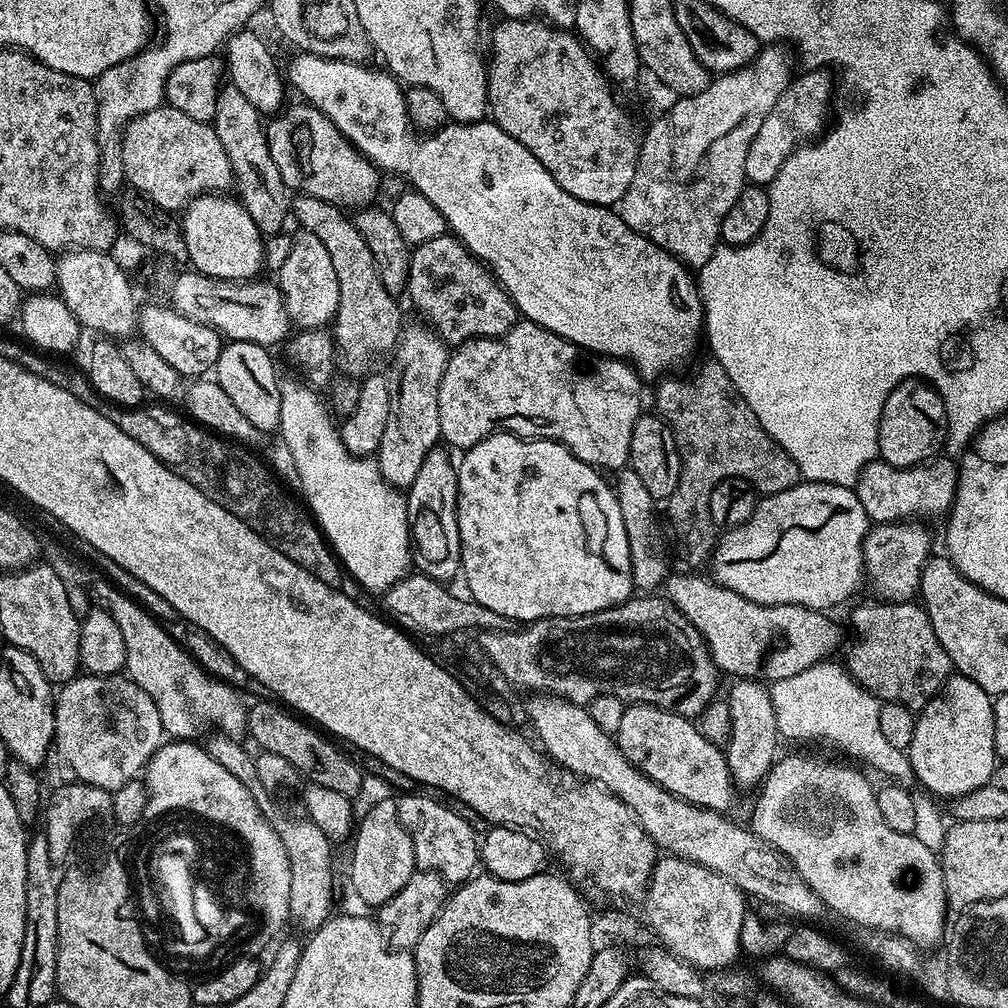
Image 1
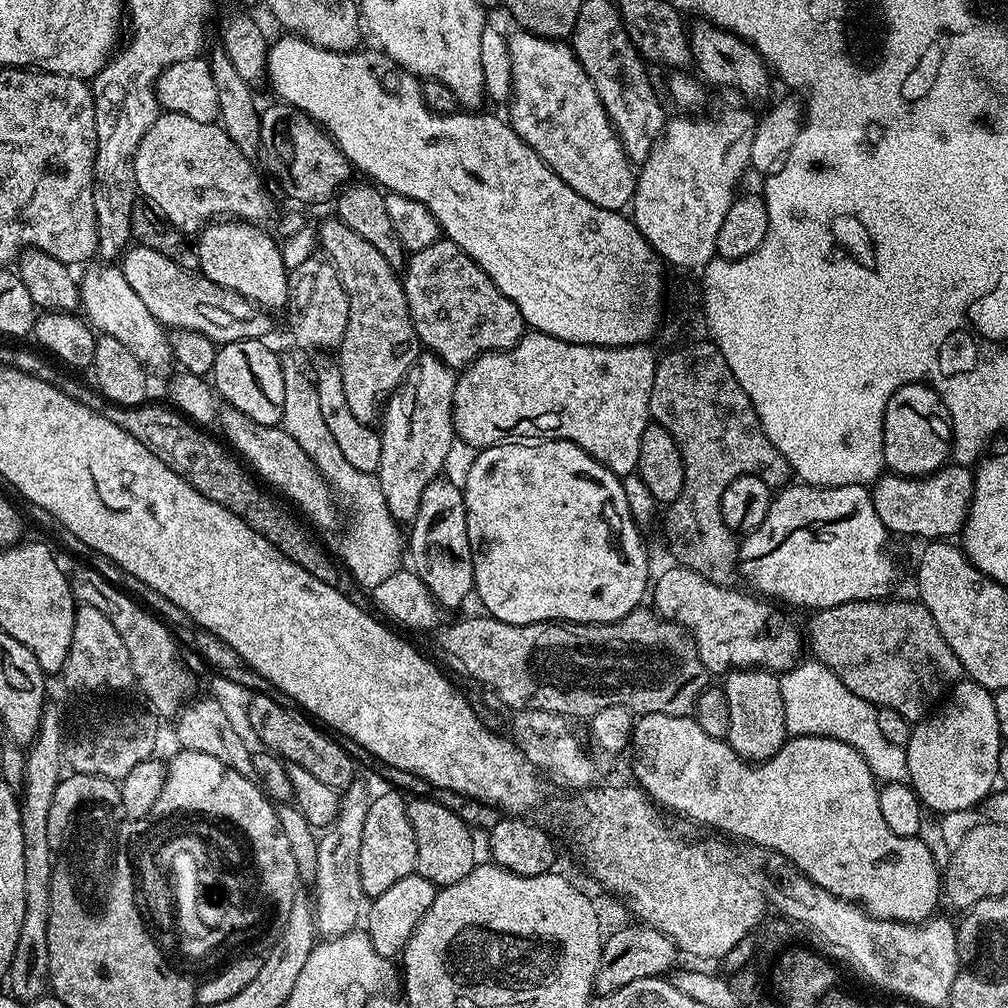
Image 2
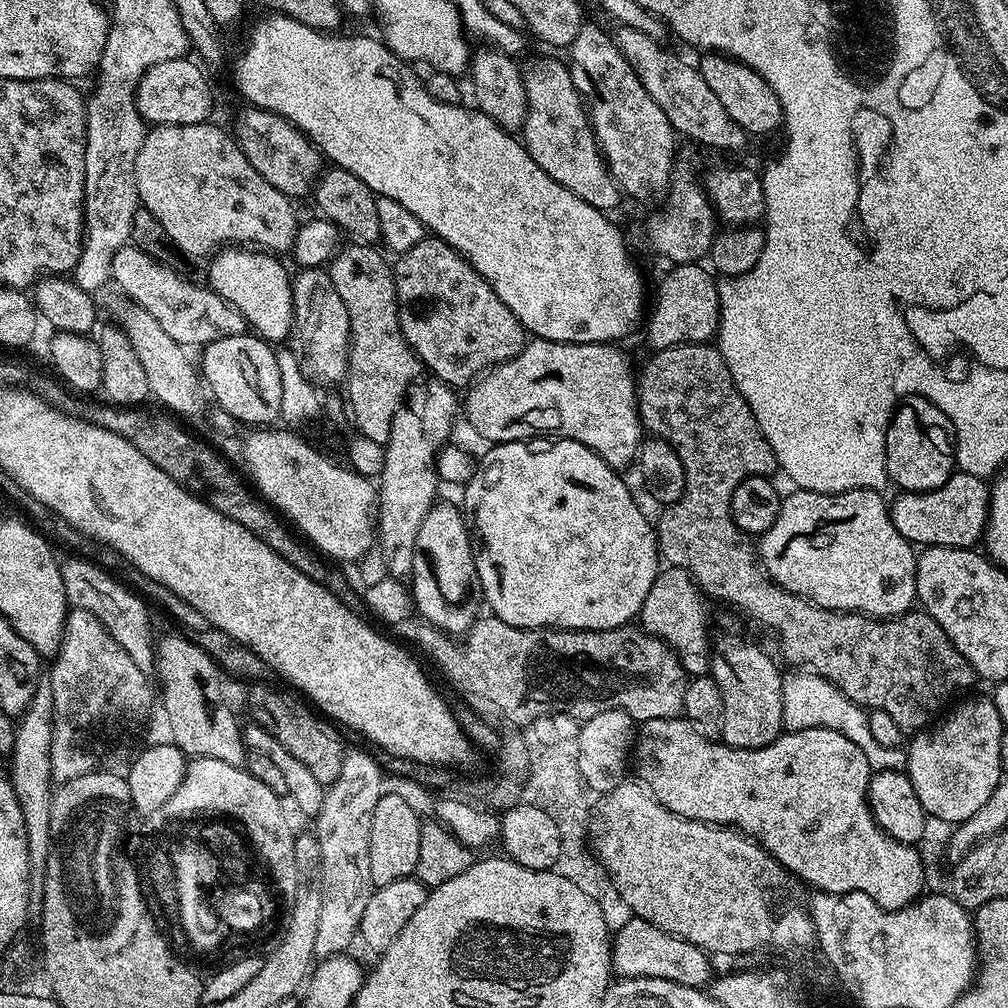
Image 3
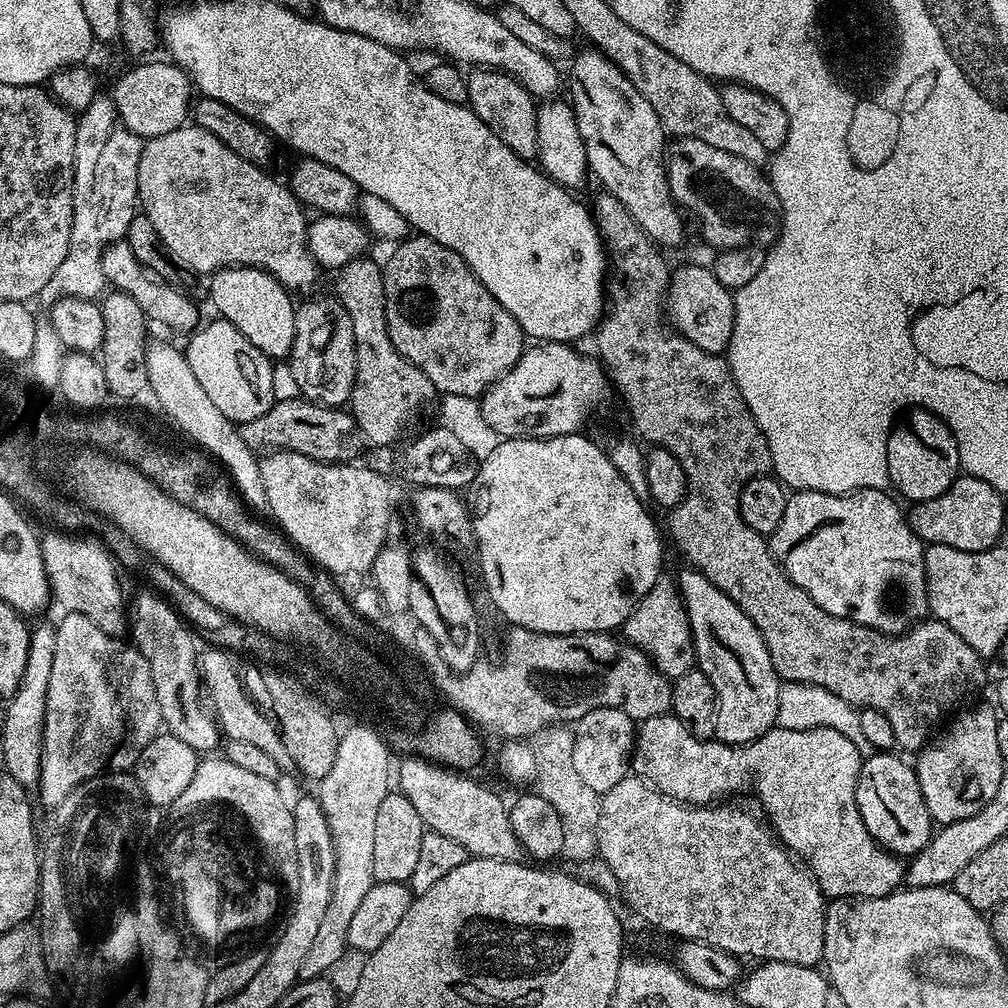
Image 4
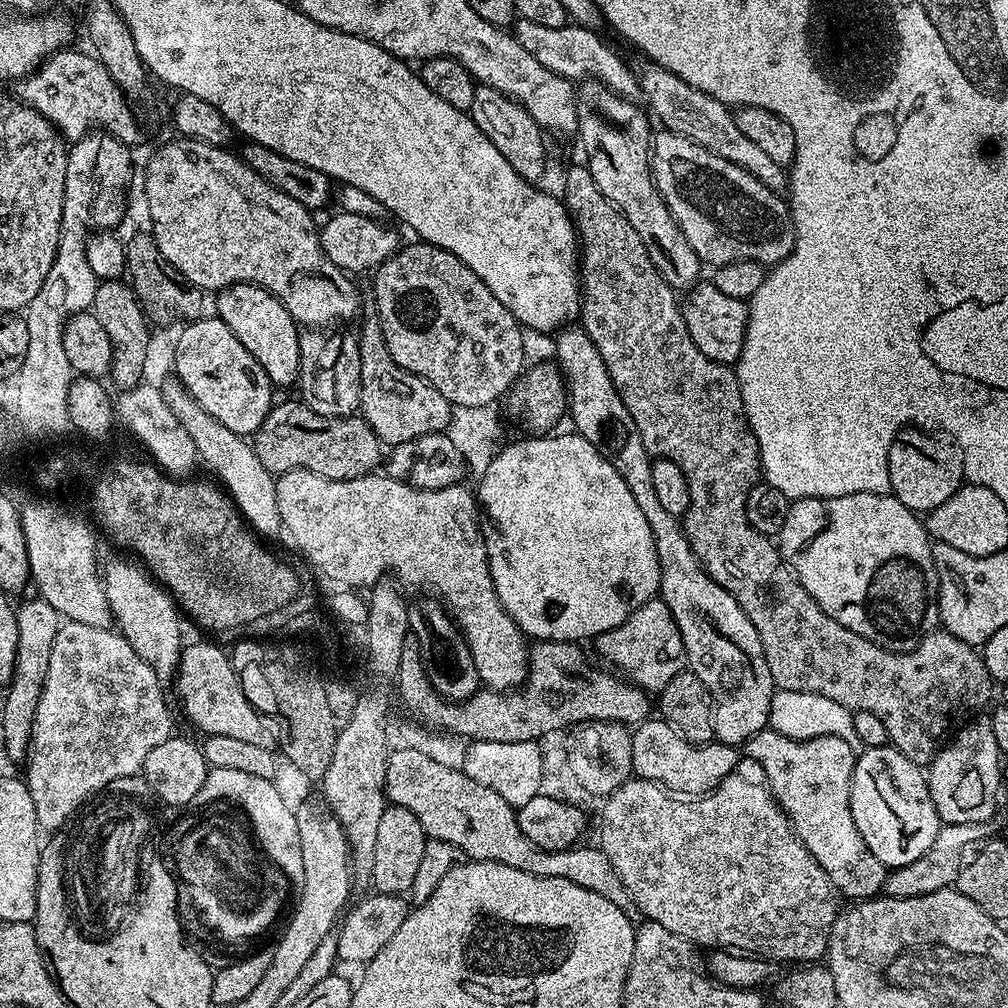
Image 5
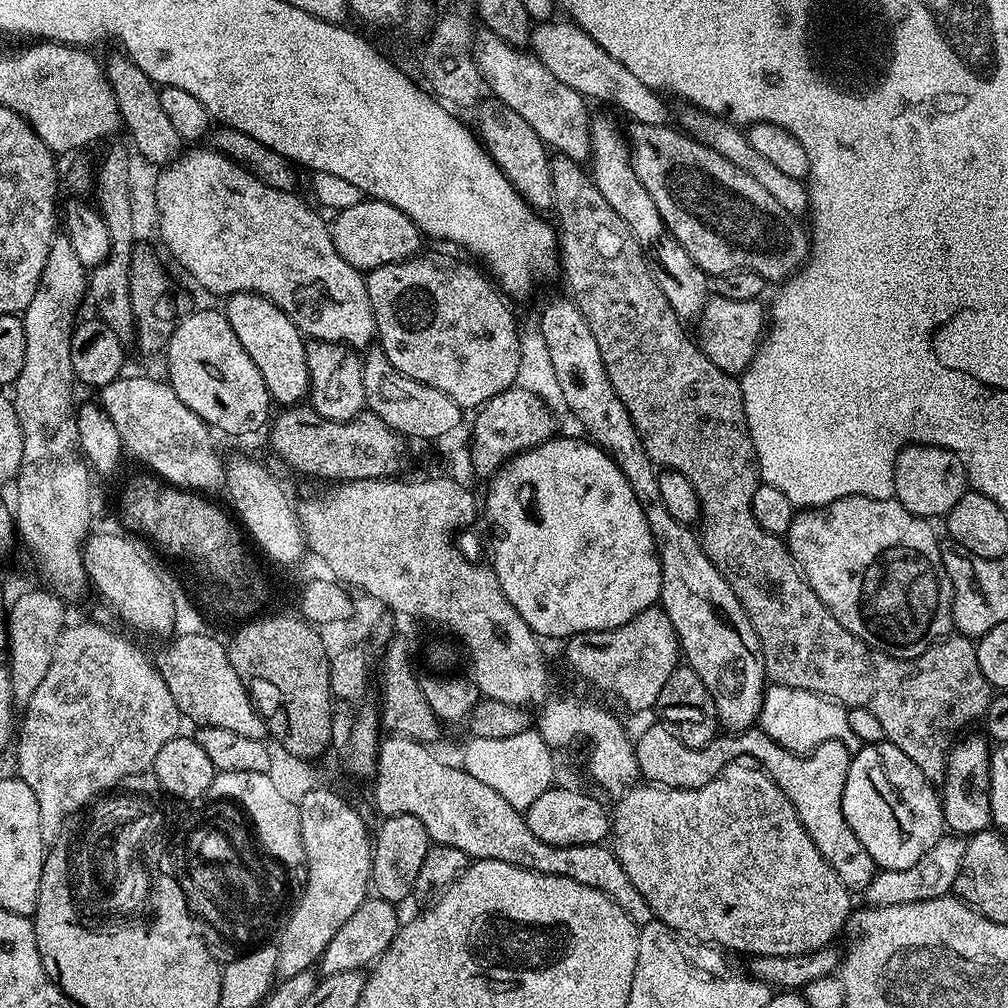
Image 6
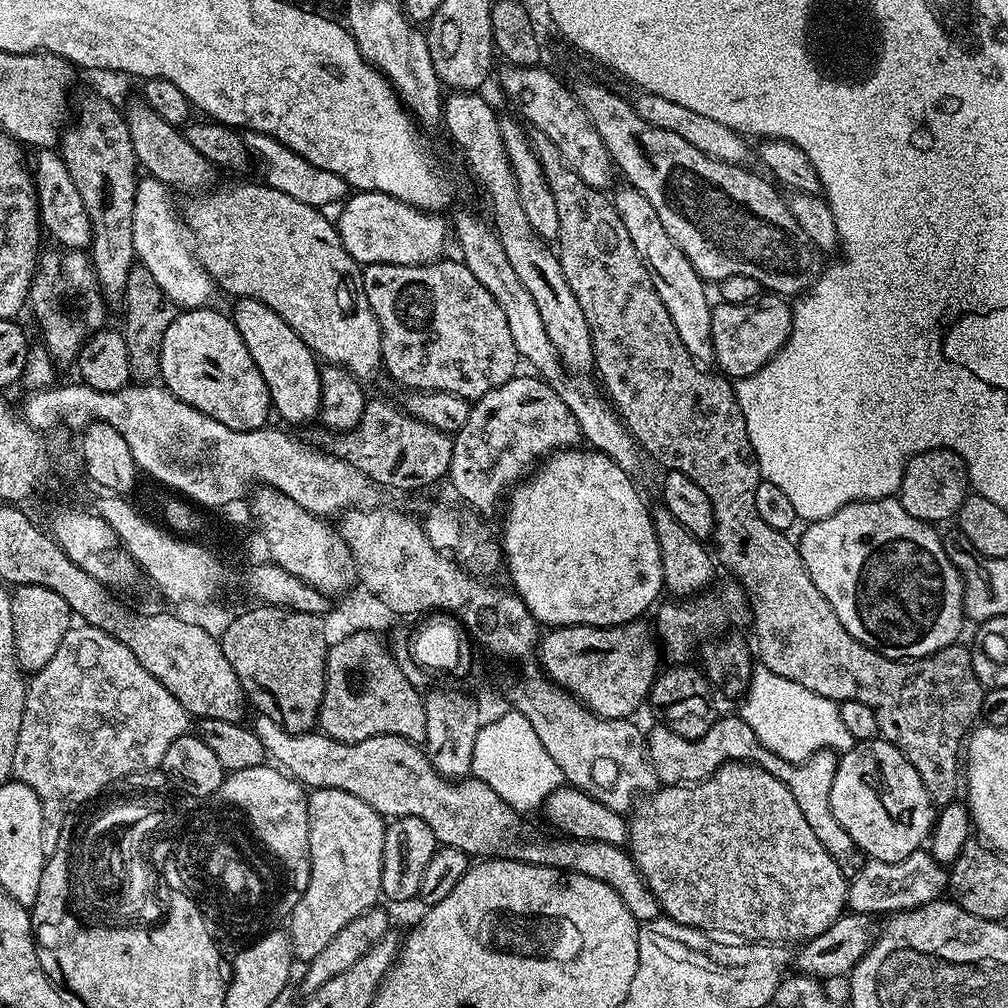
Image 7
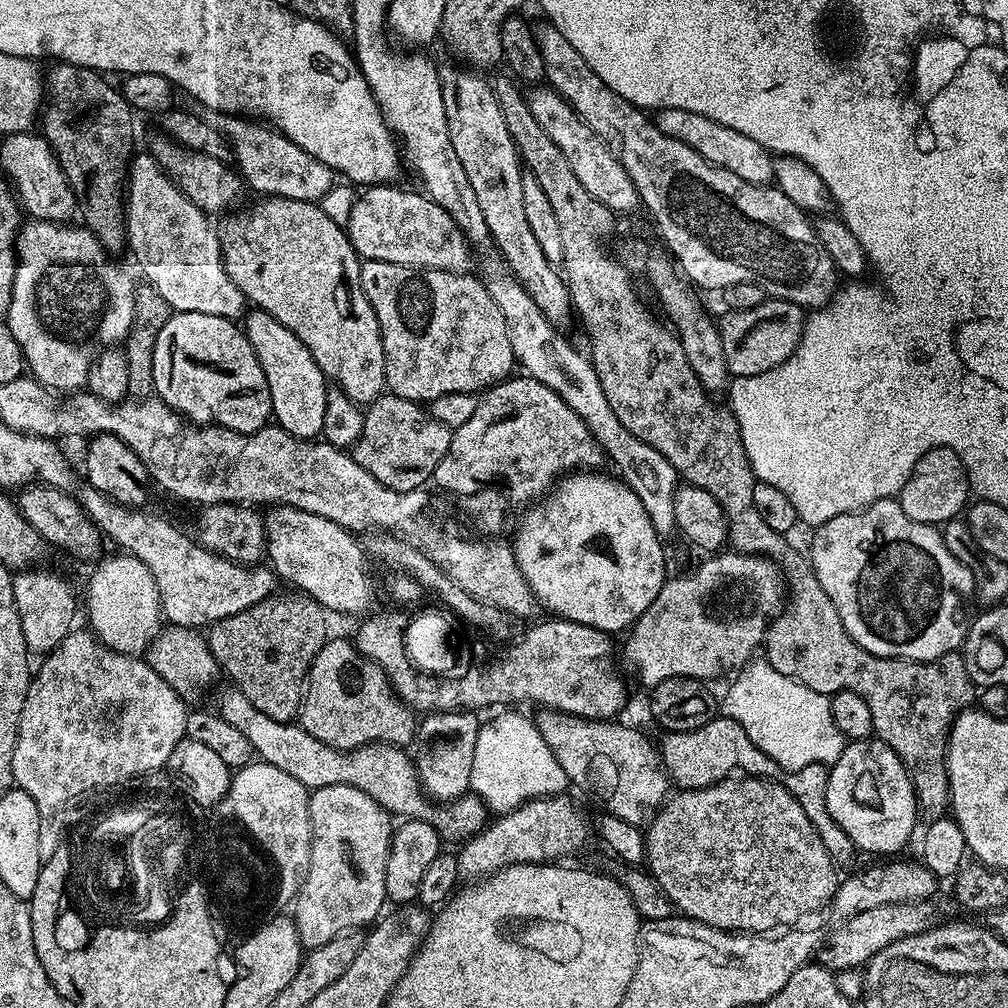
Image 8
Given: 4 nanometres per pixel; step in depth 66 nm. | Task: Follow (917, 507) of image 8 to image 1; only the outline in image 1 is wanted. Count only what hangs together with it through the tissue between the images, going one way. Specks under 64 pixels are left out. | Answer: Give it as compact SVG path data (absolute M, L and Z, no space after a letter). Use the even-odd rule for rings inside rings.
M917 378L903 380L886 398L876 435L879 459L895 468L914 468L929 463L945 451L948 415L940 393L931 384Z

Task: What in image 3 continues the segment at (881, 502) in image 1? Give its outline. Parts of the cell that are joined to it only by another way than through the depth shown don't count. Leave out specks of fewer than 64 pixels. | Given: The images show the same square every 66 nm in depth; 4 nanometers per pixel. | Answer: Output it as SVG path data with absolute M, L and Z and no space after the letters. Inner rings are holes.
M956 470L940 488L929 492L901 491L899 495L890 504L892 521L898 534L902 534L902 538L914 546L975 549L981 543L988 518L990 495L985 477Z

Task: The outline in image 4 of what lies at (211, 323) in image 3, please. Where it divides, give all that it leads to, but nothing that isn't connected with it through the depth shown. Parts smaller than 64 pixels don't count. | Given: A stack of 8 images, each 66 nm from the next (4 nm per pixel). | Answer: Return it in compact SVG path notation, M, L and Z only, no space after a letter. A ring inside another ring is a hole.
M127 239L115 240L110 246L104 248L102 274L115 291L130 294L130 298L134 298L134 302L142 306L144 315L149 321L157 320L158 323L165 324L176 332L184 332L183 334L191 334L201 327L199 306L186 293L179 292L172 282L153 278L148 269L140 265L138 258L134 258L134 250L130 250Z

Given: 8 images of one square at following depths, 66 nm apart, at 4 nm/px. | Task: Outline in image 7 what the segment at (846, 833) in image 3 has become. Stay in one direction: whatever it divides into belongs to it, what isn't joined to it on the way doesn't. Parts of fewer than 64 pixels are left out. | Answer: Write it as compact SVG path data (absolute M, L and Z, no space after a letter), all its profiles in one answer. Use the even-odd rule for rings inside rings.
M739 714L721 715L714 722L714 726L710 726L710 730L706 730L706 734L702 734L702 738L697 740L682 738L674 734L674 730L663 726L647 729L646 739L648 758L661 785L698 784L707 776L713 776L726 762L754 762L760 768L765 768L774 778L778 778L778 781L784 783L790 793L794 794L794 799L802 813L806 814L806 820L810 822L815 836L822 842L822 846L826 846L830 858L834 858L834 862L838 862L840 868L847 869L848 864L855 865L861 859L860 849L850 838L850 834L842 830L842 822L834 818L834 810L830 810L830 786L834 786L837 753L831 750L819 752L802 764L791 764L766 750L766 746L758 742L754 730L746 726Z

